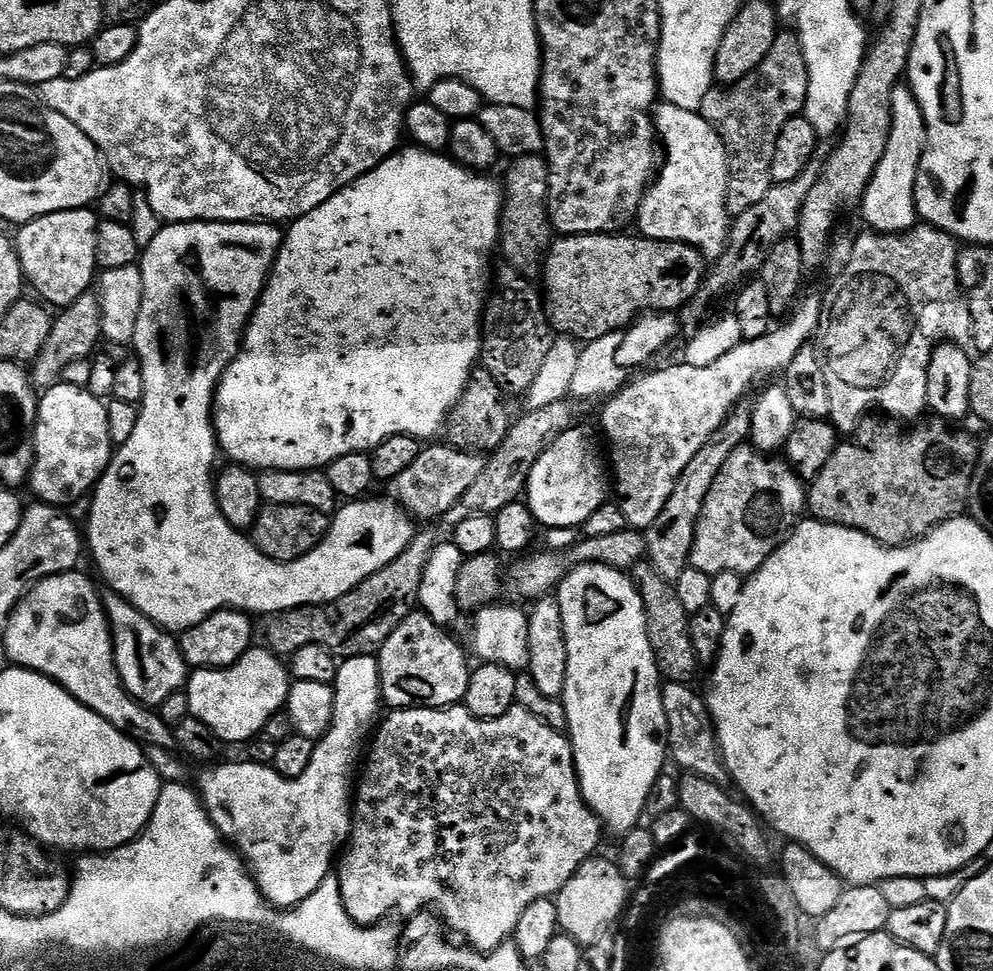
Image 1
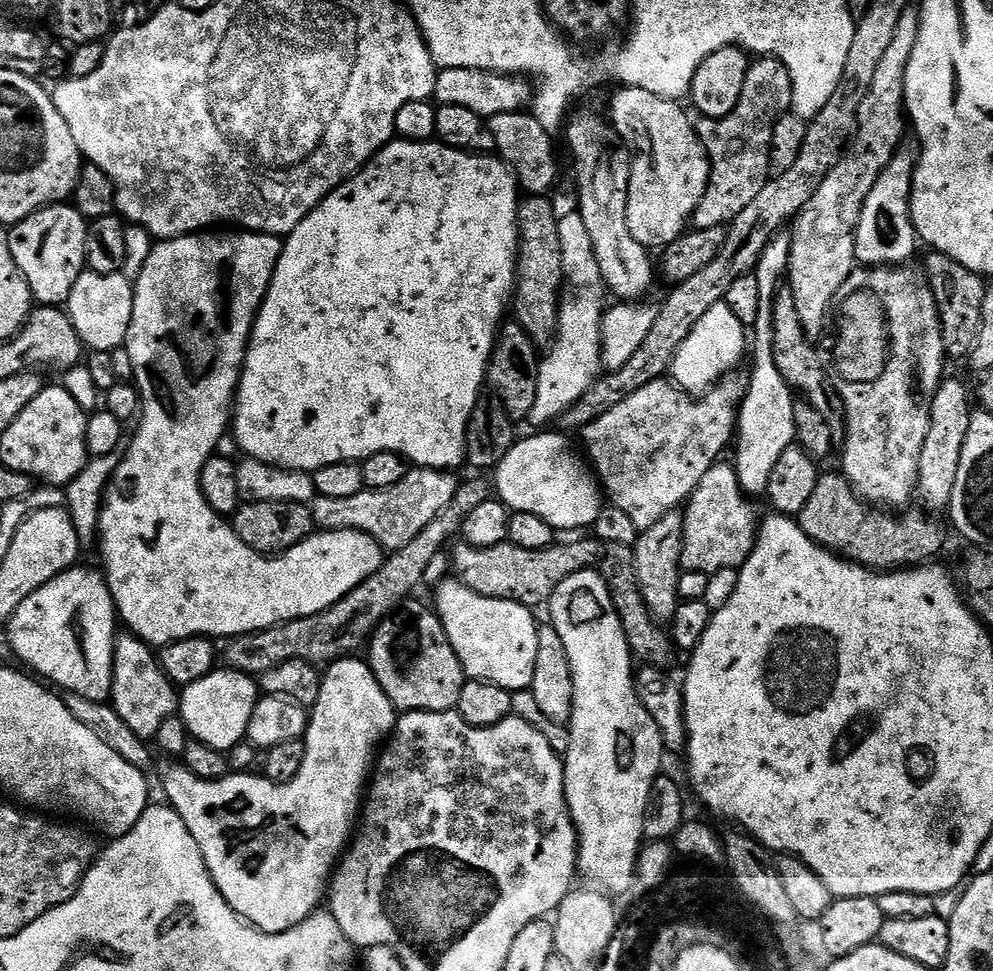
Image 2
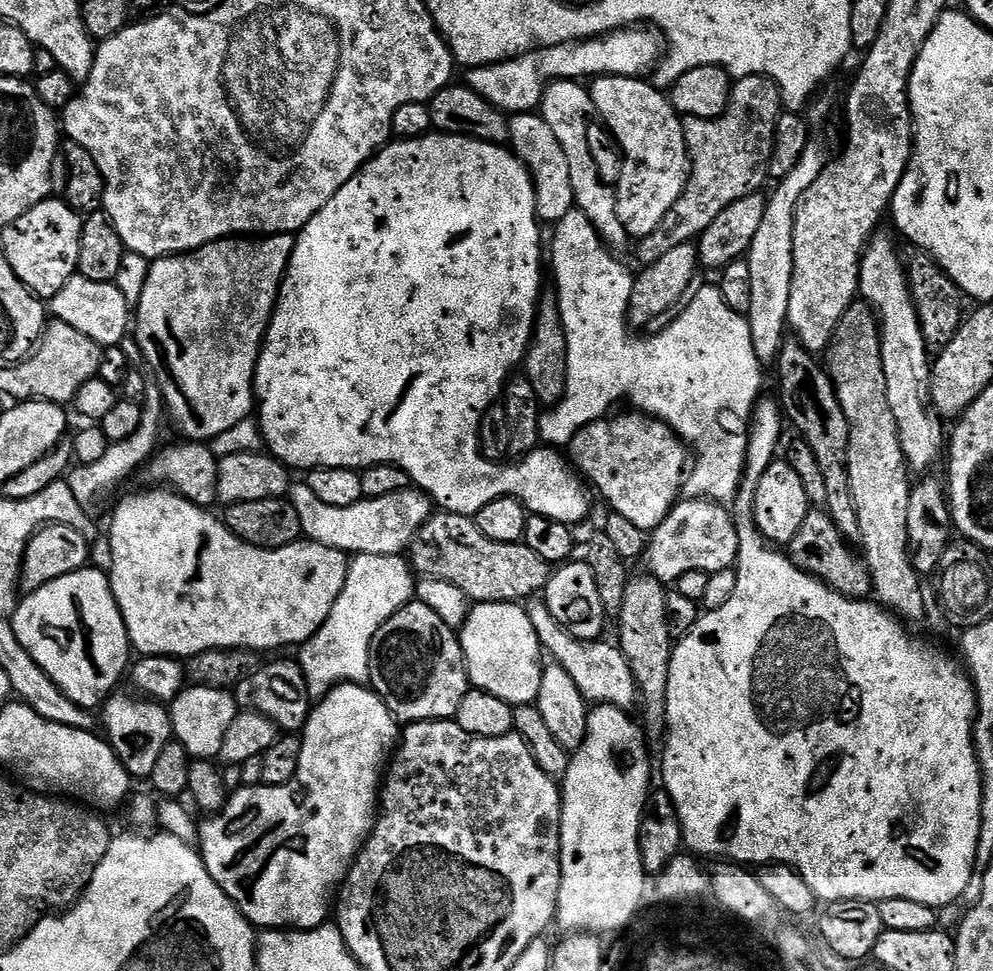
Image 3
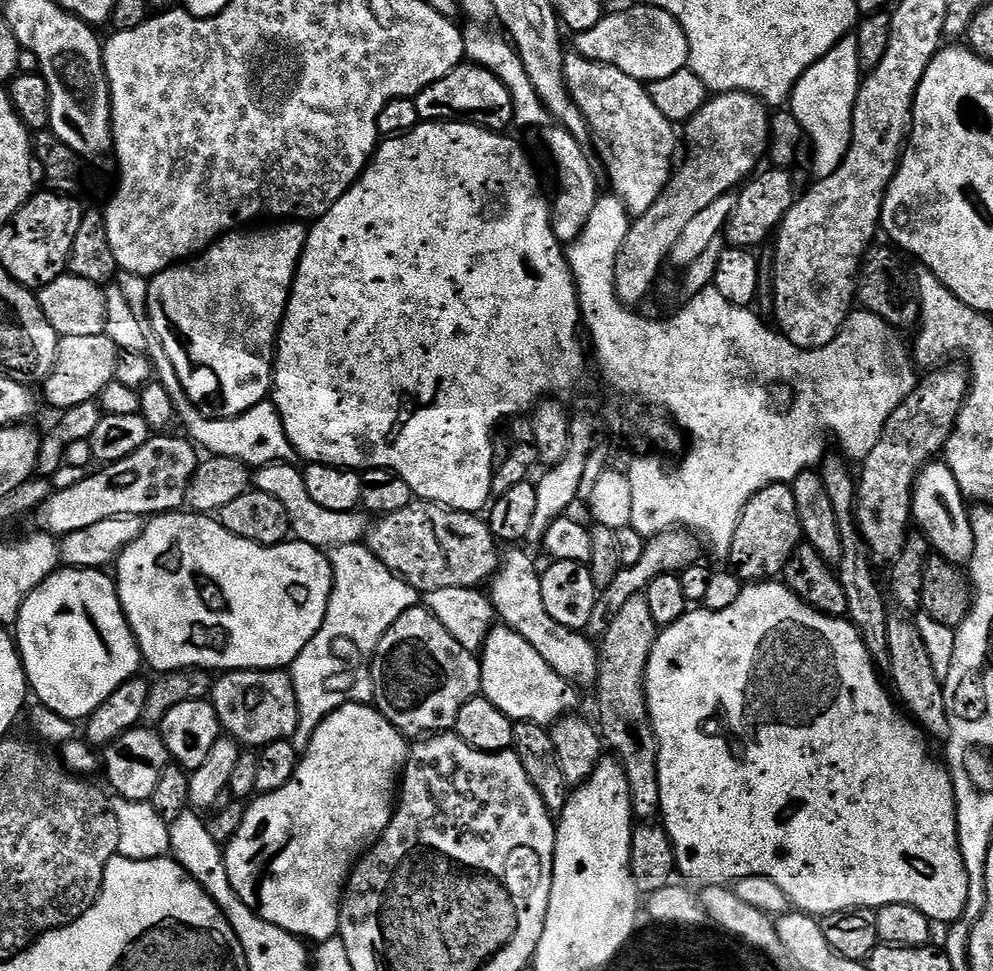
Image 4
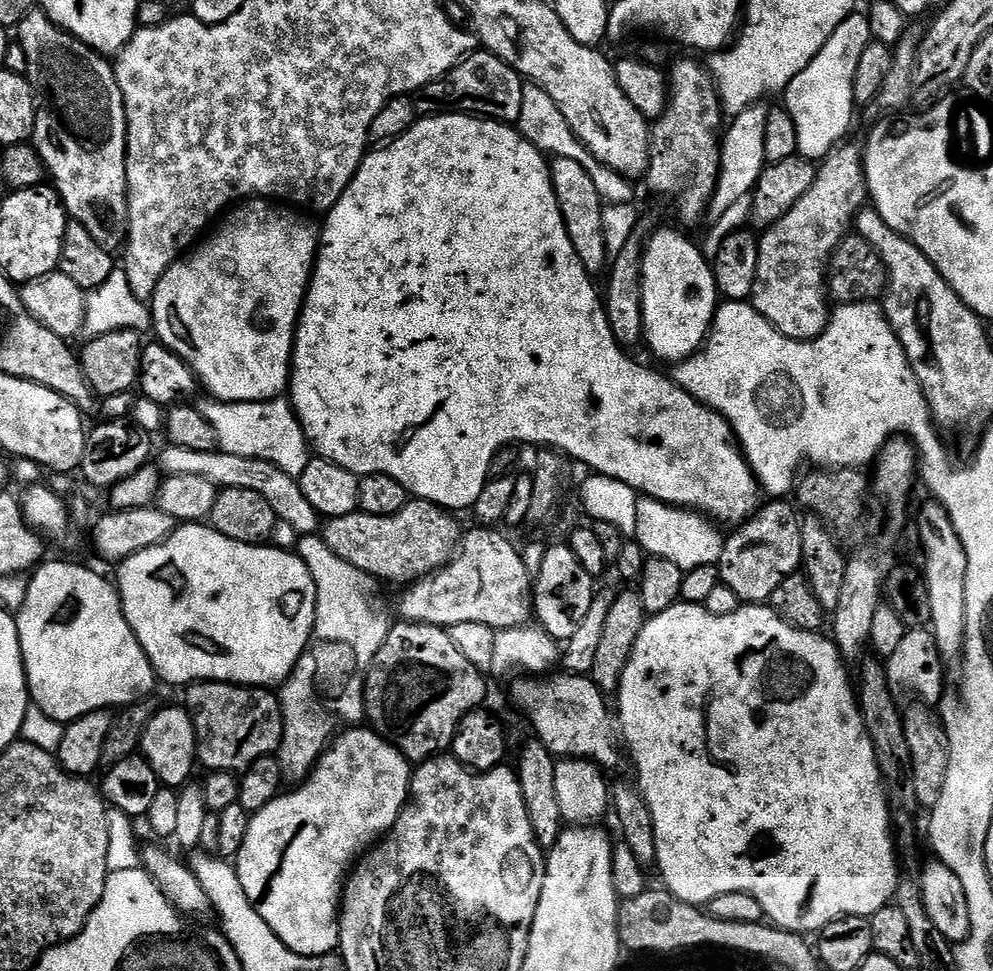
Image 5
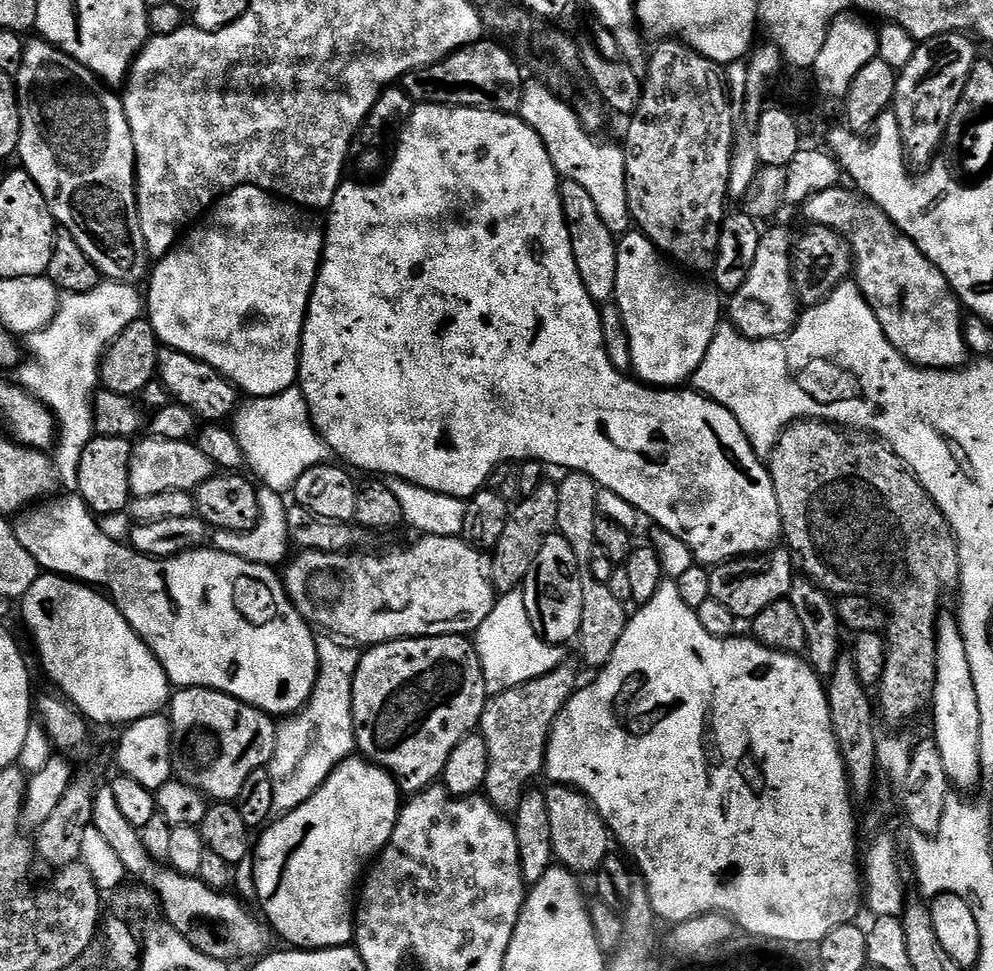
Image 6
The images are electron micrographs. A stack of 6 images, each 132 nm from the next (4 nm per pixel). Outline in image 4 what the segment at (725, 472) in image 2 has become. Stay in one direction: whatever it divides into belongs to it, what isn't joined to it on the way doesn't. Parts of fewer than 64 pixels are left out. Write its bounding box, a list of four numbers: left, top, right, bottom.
[587,528,702,638]

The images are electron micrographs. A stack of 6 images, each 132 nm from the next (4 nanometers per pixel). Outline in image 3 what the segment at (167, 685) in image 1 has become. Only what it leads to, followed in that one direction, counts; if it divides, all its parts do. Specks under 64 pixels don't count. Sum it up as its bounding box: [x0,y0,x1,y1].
[102,691,174,778]

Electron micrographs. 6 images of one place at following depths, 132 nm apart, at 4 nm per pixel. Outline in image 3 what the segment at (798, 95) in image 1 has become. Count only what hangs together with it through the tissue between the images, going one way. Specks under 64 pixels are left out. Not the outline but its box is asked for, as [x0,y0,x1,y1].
[637,76,783,265]

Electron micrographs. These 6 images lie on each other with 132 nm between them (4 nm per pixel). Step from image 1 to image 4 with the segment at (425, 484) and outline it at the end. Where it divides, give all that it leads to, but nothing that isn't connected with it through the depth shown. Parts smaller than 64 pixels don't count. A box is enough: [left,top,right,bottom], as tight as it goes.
[254,463,370,550]

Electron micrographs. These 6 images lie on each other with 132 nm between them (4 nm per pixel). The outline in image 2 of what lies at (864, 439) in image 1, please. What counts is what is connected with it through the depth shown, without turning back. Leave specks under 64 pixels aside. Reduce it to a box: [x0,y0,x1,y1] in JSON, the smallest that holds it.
[798,475,944,570]

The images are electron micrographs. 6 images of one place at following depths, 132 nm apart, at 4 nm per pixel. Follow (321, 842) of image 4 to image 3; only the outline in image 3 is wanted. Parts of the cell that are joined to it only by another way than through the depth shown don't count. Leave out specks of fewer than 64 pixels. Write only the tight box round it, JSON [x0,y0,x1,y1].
[198,684,402,930]

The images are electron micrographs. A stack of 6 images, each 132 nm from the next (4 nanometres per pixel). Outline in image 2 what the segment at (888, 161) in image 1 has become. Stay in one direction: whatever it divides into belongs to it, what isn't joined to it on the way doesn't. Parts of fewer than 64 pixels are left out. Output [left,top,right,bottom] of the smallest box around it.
[856,147,918,266]

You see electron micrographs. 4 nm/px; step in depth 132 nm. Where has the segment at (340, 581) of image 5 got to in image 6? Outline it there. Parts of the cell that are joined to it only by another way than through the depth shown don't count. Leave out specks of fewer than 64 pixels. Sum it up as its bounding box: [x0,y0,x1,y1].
[268,634,361,812]

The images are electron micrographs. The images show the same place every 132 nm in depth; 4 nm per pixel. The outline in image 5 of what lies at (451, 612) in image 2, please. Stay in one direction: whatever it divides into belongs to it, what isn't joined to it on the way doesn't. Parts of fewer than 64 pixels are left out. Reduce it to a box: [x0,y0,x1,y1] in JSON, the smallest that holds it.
[512,674,620,770]

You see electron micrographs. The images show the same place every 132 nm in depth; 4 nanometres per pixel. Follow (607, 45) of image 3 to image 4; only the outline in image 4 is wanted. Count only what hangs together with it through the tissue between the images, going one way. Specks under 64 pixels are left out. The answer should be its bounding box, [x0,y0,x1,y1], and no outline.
[575,3,689,84]

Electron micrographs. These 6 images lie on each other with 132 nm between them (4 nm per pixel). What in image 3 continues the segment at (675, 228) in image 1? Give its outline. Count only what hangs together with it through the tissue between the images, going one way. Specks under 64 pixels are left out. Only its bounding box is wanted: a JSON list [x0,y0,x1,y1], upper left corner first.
[590,75,689,238]

